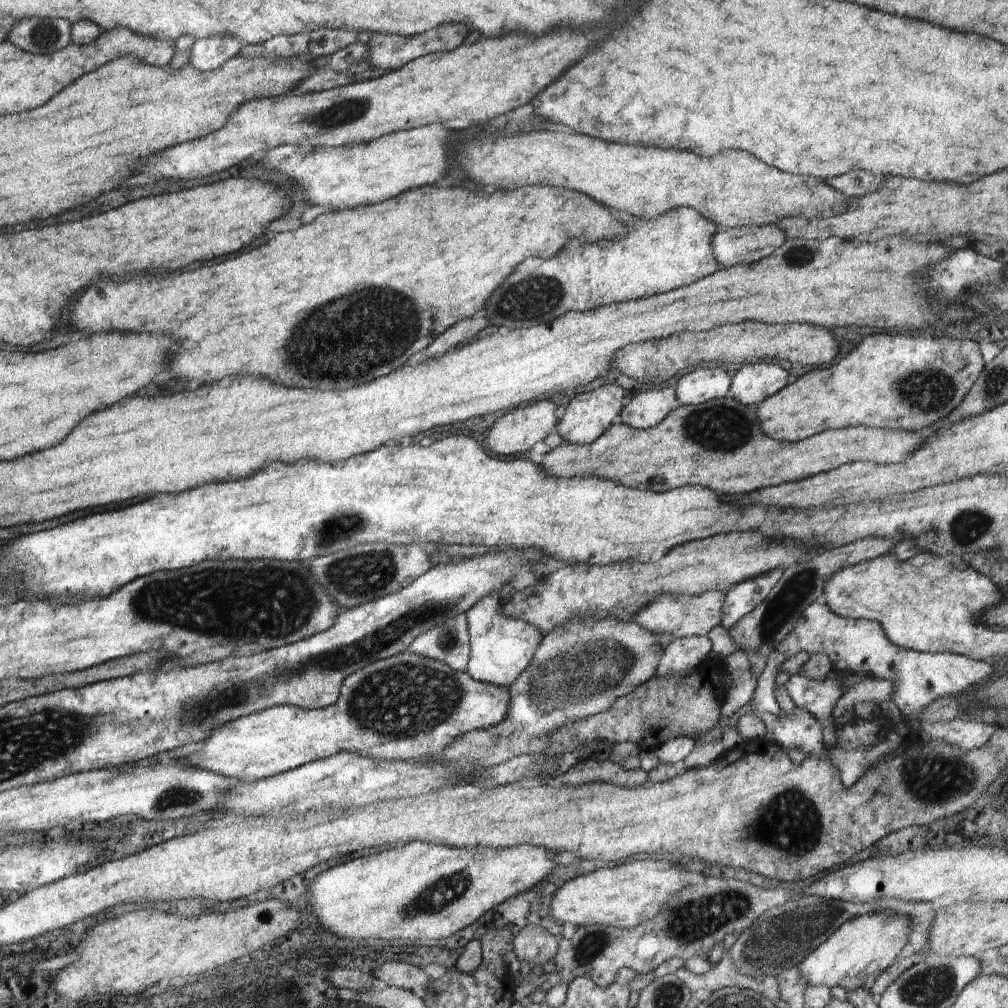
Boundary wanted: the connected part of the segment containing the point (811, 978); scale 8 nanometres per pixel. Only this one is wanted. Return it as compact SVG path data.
M890 910L847 920L800 963L801 978L810 987L839 986L846 991L869 988L870 980L887 972L897 958L909 950L910 922L908 916Z

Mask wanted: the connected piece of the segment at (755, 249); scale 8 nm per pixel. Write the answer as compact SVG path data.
M778 225L720 228L712 236L712 250L716 262L721 267L730 268L770 256L787 239Z

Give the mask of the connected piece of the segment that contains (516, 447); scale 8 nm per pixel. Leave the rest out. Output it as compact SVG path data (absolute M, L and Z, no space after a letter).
M540 398L523 406L514 408L494 422L488 432L488 446L500 454L502 458L524 456L527 451L540 440L544 440L552 430L556 429L559 418L556 417L556 404L550 399Z

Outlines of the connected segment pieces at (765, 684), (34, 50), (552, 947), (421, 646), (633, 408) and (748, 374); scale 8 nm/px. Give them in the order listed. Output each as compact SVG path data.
M775 650L768 656L766 667L760 676L760 682L757 682L756 690L751 698L751 700L754 699L754 709L748 714L754 714L760 718L764 712L780 716L781 708L778 706L773 693L774 683L778 667L788 658L790 657L787 657L785 653L779 653Z
M24 20L20 26L6 34L6 41L33 55L52 54L71 43L70 28L66 20Z
M526 924L513 936L513 951L520 962L529 965L543 965L554 958L558 952L558 936L536 924Z
M466 615L452 616L448 622L422 632L407 651L445 662L452 670L467 672L470 635Z
M672 386L646 390L635 395L619 414L622 424L635 429L644 430L660 424L664 416L681 405Z
M776 362L747 363L731 378L730 390L737 402L757 405L788 385L788 374Z

